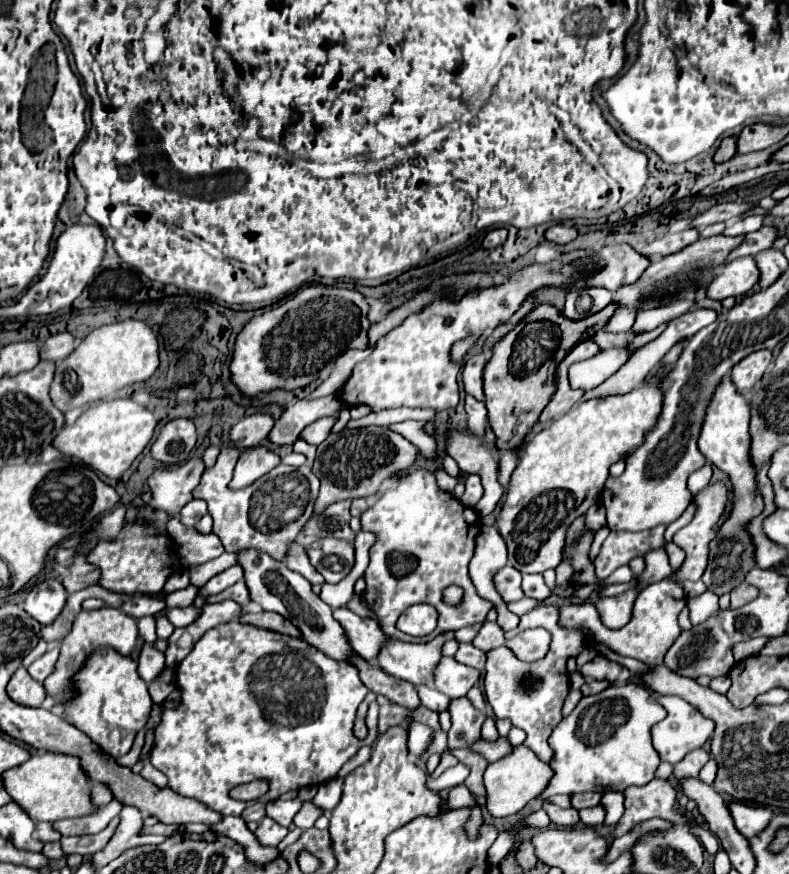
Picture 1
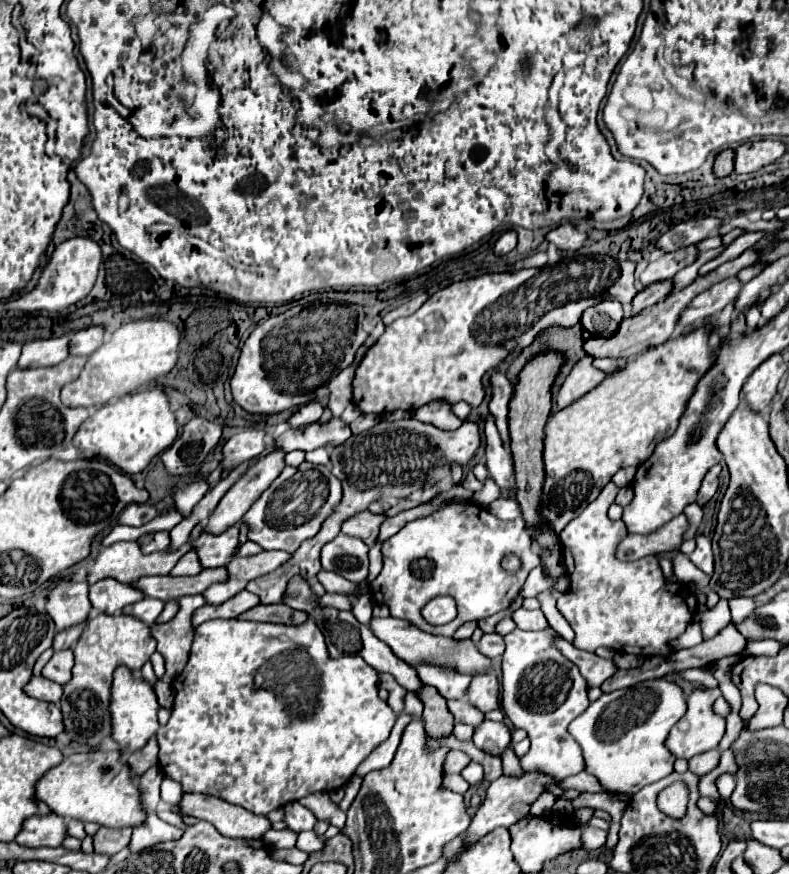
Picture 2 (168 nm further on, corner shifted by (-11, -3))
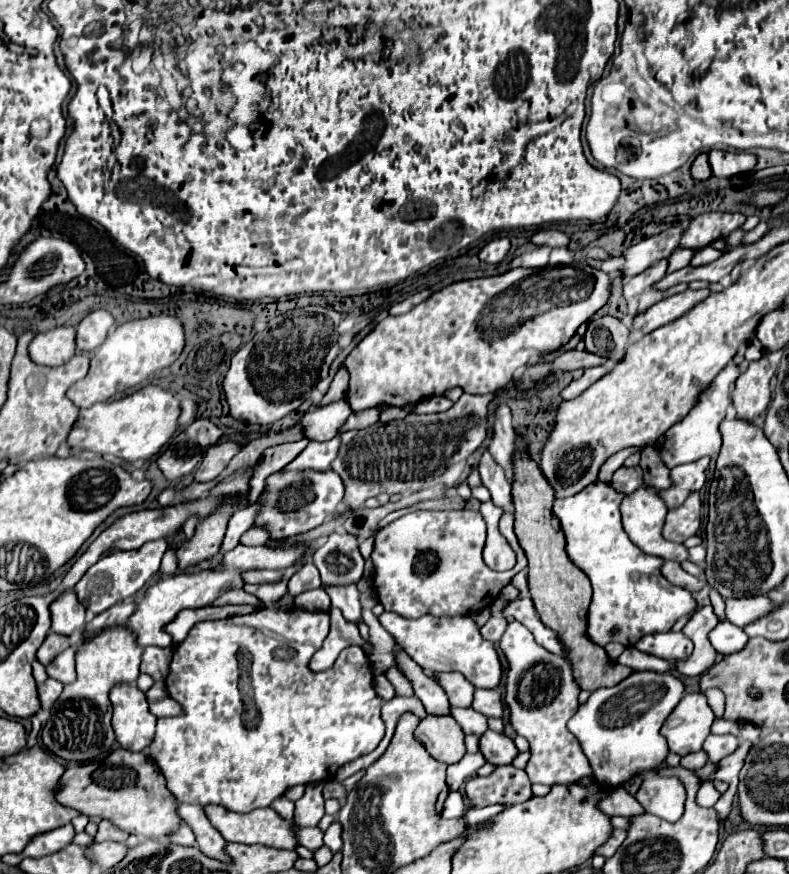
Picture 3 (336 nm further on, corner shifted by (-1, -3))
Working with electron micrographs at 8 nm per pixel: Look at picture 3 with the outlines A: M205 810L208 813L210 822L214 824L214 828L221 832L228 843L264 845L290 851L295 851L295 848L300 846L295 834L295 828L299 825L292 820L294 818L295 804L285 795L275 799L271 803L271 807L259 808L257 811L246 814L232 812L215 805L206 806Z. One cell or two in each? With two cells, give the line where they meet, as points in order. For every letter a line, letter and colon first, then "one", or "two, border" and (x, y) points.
A: two, border (271, 807), (285, 818), (291, 819)

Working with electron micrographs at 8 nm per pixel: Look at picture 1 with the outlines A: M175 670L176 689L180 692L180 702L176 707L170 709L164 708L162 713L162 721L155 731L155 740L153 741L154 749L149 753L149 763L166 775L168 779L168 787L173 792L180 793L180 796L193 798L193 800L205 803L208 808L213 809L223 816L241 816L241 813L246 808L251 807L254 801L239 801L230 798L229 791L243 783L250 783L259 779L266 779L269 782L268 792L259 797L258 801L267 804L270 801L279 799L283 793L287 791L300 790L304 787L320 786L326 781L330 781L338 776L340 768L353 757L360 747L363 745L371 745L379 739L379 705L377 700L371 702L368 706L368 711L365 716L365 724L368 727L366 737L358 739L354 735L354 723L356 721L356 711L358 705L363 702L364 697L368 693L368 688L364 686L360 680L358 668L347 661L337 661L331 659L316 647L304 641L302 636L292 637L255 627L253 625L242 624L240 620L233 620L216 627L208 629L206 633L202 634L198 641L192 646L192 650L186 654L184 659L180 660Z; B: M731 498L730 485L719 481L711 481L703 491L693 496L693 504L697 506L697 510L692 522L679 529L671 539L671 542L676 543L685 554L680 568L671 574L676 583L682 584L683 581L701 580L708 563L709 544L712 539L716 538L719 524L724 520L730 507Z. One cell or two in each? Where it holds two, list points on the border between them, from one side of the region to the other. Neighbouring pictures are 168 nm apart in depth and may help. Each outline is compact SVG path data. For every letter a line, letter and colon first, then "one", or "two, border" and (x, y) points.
A: one
B: one

